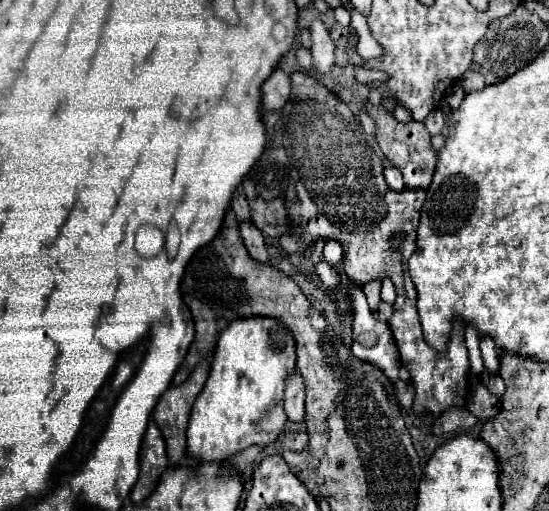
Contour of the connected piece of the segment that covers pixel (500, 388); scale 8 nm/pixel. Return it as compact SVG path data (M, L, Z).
M485 369L482 374L482 382L489 389L491 393L496 395L498 398L502 397L506 387L501 376L495 375L493 378L490 378L490 373Z

